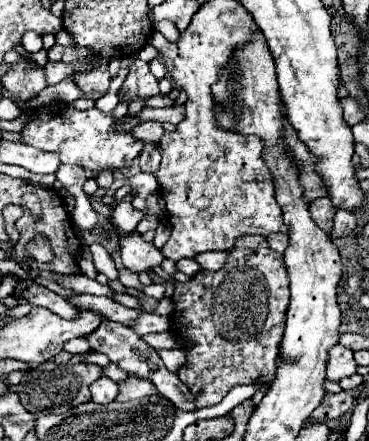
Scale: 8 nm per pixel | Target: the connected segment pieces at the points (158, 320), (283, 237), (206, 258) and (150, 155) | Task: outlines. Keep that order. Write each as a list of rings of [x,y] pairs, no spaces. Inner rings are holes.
[[[141,312],[133,330],[139,336],[145,336],[149,332],[167,332],[171,330],[171,318],[169,316],[159,316],[159,314],[145,314]]]
[[[271,234],[271,236],[267,236],[267,242],[269,242],[269,248],[271,250],[275,250],[275,252],[279,252],[279,254],[283,254],[285,252],[285,248],[287,248],[287,244],[289,244],[289,236],[287,234]]]
[[[205,252],[195,256],[195,262],[207,270],[219,270],[227,258],[229,258],[229,252]]]
[[[145,144],[143,152],[139,154],[141,172],[155,174],[155,172],[159,170],[159,164],[161,164],[161,154],[159,154],[159,150],[157,150],[157,144]]]

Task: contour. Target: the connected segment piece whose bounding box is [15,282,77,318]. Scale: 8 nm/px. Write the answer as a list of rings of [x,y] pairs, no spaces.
[[[31,282],[31,284],[27,284],[25,288],[17,286],[15,290],[17,290],[17,296],[25,298],[29,304],[43,306],[43,308],[47,308],[47,310],[59,314],[61,318],[75,318],[75,314],[77,314],[77,310],[73,308],[71,302],[67,302],[65,298],[61,298],[59,294],[47,290],[47,288],[41,286],[41,284]]]

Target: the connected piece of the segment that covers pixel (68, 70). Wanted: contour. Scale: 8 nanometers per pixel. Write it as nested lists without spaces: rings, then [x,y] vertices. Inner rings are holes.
[[[49,62],[45,66],[45,74],[47,74],[47,82],[49,84],[57,84],[67,76],[75,76],[75,70],[71,64],[63,64],[63,62]]]

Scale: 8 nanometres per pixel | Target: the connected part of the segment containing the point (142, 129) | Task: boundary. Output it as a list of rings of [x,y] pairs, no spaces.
[[[143,122],[137,128],[133,128],[135,138],[143,140],[143,142],[157,142],[163,136],[163,126],[159,122]]]

